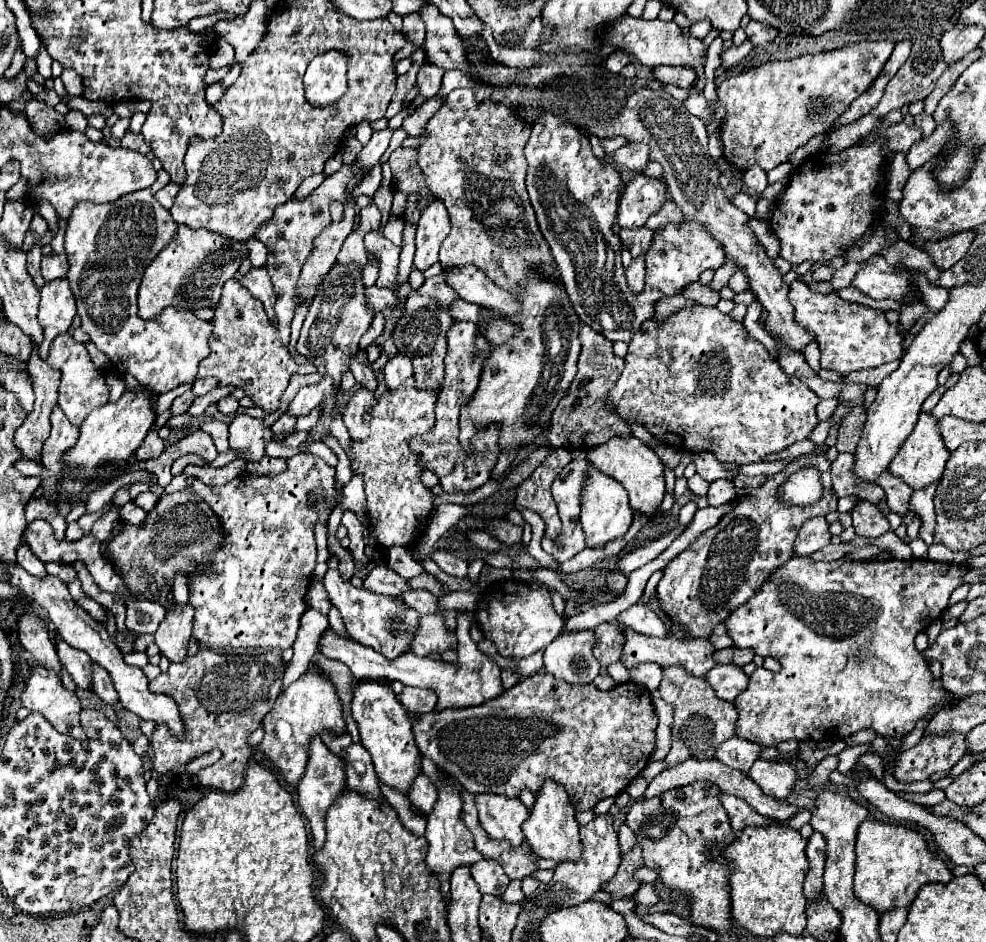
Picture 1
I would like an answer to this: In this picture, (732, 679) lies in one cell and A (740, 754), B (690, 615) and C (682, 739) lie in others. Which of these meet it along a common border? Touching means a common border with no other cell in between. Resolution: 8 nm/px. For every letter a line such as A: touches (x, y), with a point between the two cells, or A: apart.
A: apart
B: apart
C: touches (714, 691)

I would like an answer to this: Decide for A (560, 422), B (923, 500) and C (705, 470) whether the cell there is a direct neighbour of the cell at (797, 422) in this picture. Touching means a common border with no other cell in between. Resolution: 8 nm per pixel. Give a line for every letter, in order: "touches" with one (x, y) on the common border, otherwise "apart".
A: touches (608, 393)
B: apart
C: touches (713, 455)

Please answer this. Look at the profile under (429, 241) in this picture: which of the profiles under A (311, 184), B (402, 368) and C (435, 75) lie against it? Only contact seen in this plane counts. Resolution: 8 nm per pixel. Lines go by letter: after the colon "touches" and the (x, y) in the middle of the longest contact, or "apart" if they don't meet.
A: apart
B: apart
C: apart

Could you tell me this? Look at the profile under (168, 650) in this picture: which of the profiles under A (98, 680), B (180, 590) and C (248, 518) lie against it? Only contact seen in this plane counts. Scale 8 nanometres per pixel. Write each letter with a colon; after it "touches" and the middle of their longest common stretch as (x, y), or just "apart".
A: apart
B: touches (181, 603)
C: touches (192, 619)

